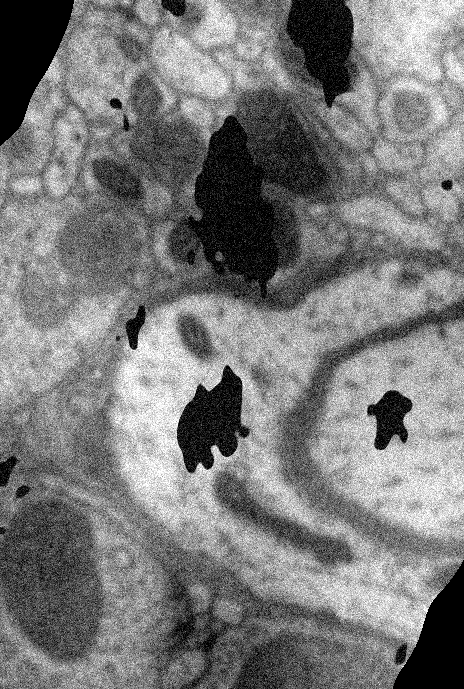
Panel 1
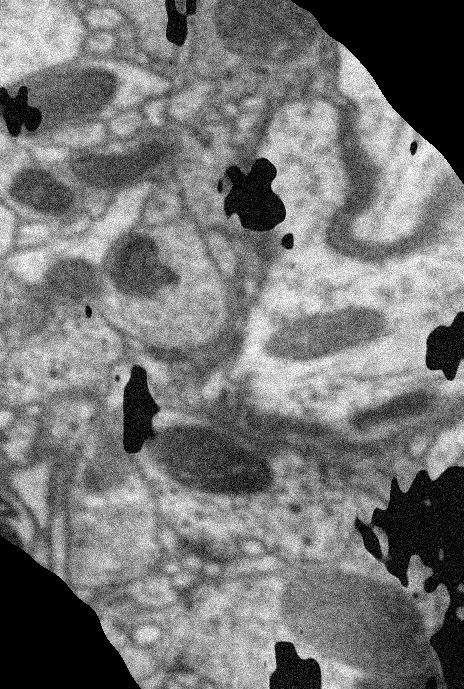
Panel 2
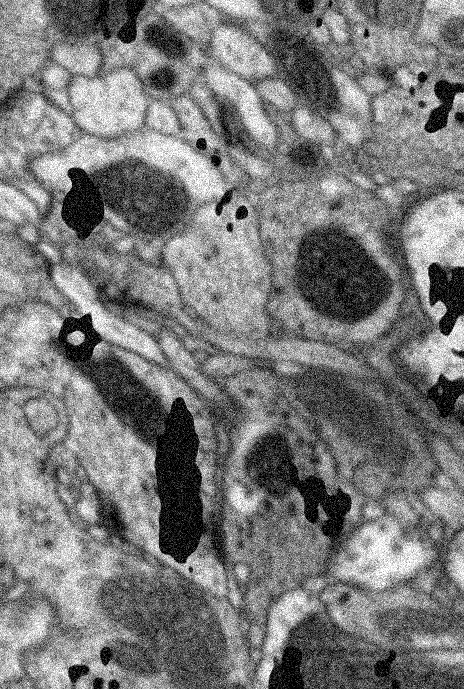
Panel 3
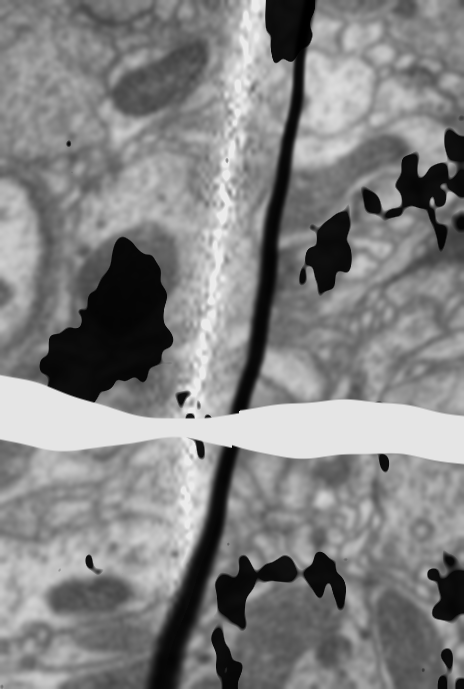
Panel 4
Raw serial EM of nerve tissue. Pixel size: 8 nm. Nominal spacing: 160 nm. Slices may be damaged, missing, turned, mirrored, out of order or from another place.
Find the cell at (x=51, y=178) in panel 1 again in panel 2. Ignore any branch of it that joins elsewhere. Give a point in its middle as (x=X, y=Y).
(x=17, y=446)

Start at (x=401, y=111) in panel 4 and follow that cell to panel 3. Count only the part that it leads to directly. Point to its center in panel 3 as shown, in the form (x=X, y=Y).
(x=32, y=124)

